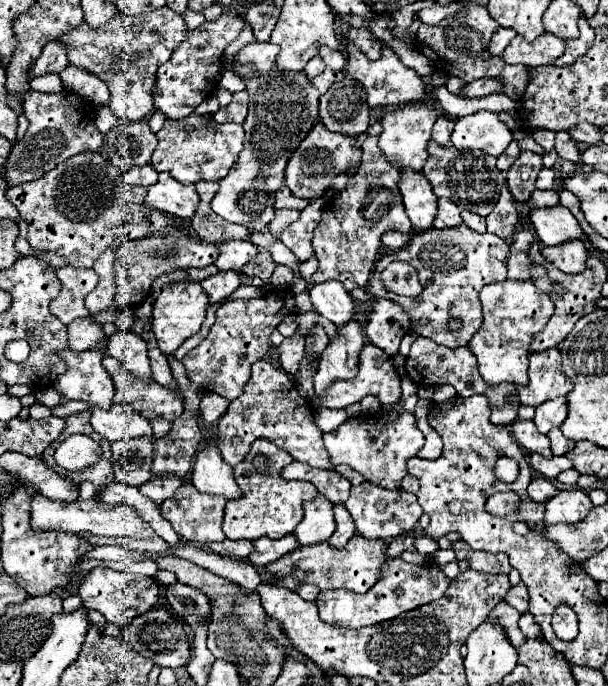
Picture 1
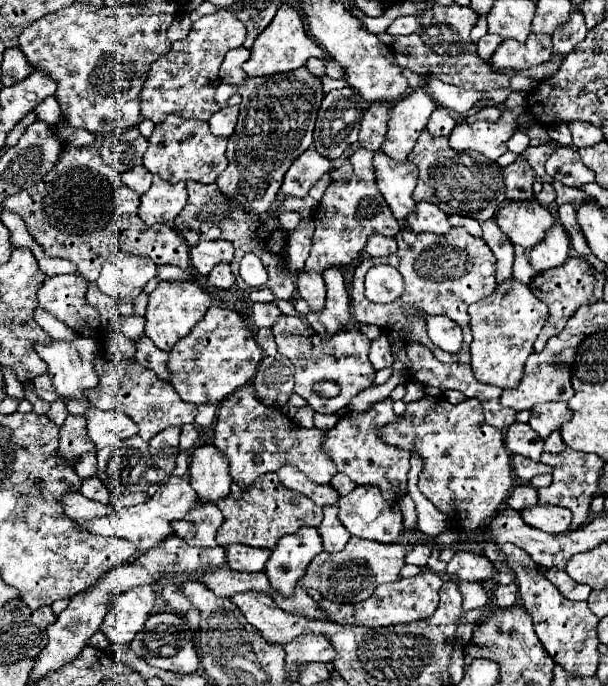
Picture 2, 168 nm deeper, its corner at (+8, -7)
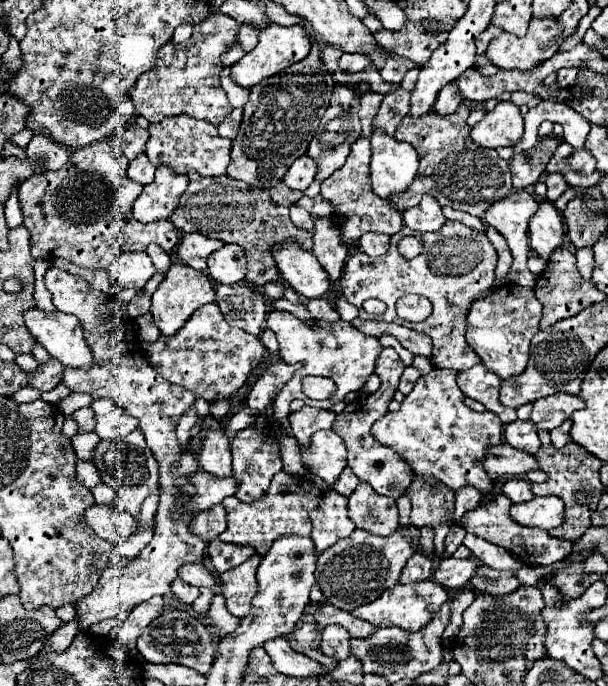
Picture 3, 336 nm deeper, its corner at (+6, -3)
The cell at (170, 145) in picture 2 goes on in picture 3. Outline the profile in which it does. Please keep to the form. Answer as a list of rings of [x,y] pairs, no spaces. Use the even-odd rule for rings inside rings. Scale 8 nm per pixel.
[[[175,115],[167,117],[159,123],[149,125],[149,141],[145,155],[149,161],[159,167],[167,165],[175,173],[189,173],[195,169],[203,177],[217,177],[225,175],[225,169],[229,165],[229,151],[231,151],[231,139],[225,139],[217,133],[217,127],[213,123],[193,119],[187,115]]]

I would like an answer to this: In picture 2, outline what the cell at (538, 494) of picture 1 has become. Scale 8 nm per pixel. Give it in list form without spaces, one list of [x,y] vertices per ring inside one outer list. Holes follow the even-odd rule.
[[[517,485],[507,499],[507,505],[517,511],[521,511],[523,507],[531,507],[535,503],[537,503],[537,491],[531,485]]]

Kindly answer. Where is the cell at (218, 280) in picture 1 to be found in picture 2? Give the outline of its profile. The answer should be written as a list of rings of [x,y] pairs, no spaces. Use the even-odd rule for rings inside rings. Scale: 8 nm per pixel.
[[[217,263],[211,273],[207,275],[207,283],[215,289],[231,289],[235,285],[235,275],[231,271],[229,263]]]

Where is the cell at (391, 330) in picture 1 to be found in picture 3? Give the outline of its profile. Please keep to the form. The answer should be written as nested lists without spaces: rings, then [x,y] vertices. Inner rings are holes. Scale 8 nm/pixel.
[[[385,347],[379,355],[379,359],[375,361],[375,373],[381,377],[381,387],[377,393],[369,395],[365,401],[361,401],[361,405],[356,401],[345,407],[345,411],[341,411],[333,423],[333,431],[337,435],[341,435],[341,439],[345,441],[347,447],[347,465],[351,467],[351,471],[365,483],[369,483],[379,495],[387,495],[393,499],[399,499],[401,495],[405,495],[407,487],[411,485],[413,479],[413,471],[407,465],[407,461],[403,461],[393,449],[381,445],[373,435],[371,435],[371,425],[381,419],[387,413],[387,405],[393,399],[397,385],[399,385],[399,377],[403,373],[405,365],[399,359],[399,355],[395,353],[395,349]]]

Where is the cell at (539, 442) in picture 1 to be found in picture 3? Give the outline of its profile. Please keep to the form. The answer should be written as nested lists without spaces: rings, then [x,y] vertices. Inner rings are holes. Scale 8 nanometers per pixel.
[[[515,419],[515,421],[511,421],[507,425],[507,429],[505,429],[505,441],[509,445],[513,445],[515,449],[531,453],[531,455],[535,455],[535,451],[541,447],[535,423],[521,421],[521,419]]]

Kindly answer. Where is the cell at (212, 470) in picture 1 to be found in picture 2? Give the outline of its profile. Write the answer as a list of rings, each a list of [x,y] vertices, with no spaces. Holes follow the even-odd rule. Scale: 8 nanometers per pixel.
[[[203,445],[191,455],[191,485],[205,501],[217,501],[229,495],[229,461],[215,445]]]

